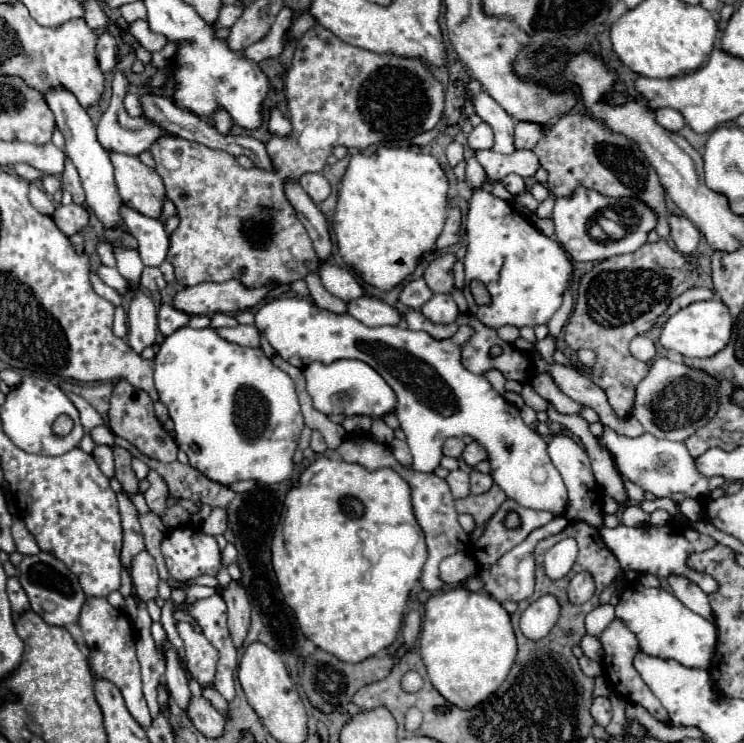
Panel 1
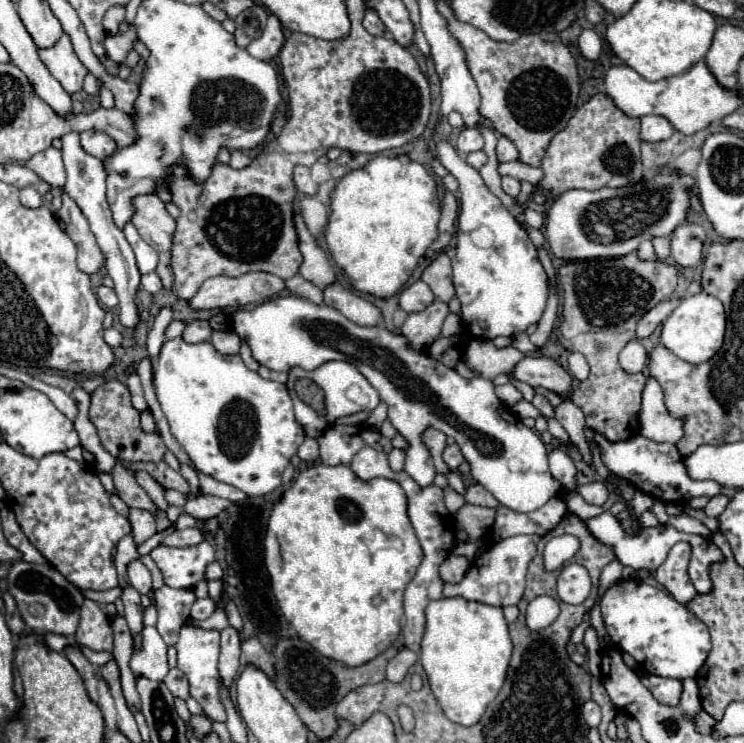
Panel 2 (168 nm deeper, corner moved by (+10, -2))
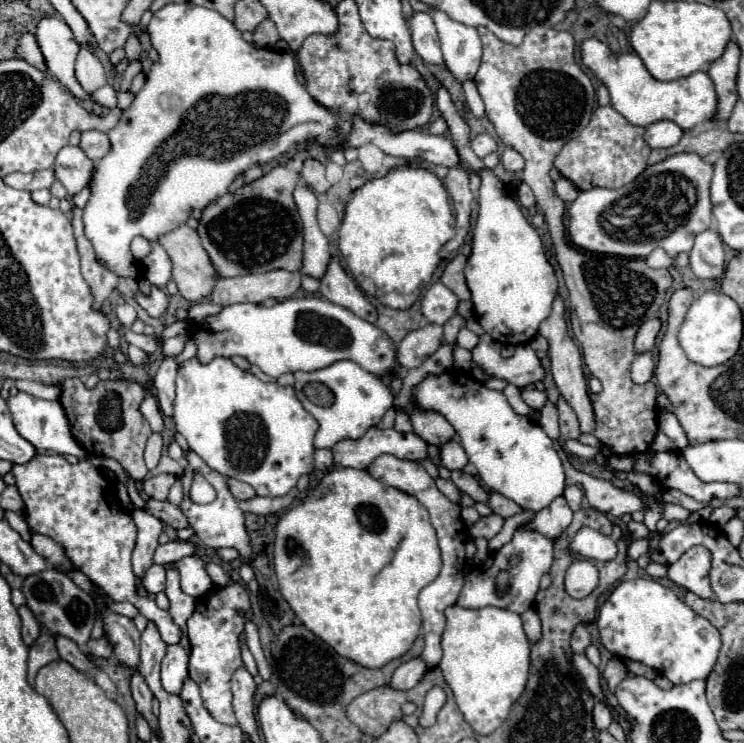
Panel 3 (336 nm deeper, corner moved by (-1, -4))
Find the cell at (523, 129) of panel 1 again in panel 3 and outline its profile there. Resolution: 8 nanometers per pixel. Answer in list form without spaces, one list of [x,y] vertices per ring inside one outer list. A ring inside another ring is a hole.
[[[506,147],[504,153],[502,153],[502,165],[508,169],[508,171],[522,171],[524,169],[524,157],[512,149],[512,147]]]

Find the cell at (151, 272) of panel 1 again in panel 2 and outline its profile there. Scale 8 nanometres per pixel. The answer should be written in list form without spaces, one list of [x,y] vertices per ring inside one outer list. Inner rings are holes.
[[[147,273],[147,275],[143,275],[141,277],[141,285],[143,285],[143,289],[145,291],[149,291],[149,293],[159,293],[161,289],[163,289],[163,285],[161,285],[161,279],[155,275],[155,273]]]

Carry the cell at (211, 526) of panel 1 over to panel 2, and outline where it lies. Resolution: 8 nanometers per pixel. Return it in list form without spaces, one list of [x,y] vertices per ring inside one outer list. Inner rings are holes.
[[[193,527],[193,529],[175,529],[173,533],[169,533],[167,537],[163,537],[161,545],[169,545],[169,547],[189,547],[189,545],[197,545],[205,541],[205,535],[201,529]]]

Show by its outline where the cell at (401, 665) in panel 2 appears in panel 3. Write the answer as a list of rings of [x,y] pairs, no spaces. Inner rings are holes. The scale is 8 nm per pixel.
[[[420,657],[410,659],[410,661],[402,663],[402,665],[394,671],[390,685],[396,687],[396,689],[412,689],[412,687],[422,679],[422,675],[424,675],[426,671],[428,671],[428,667],[426,667],[426,663],[424,663]]]

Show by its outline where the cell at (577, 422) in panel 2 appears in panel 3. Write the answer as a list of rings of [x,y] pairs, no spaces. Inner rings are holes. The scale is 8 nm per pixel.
[[[556,297],[554,307],[552,307],[552,313],[550,313],[550,317],[540,325],[538,333],[540,333],[542,337],[546,337],[548,343],[550,343],[552,375],[554,375],[554,381],[556,381],[558,391],[560,391],[562,397],[568,401],[568,405],[574,409],[574,413],[576,413],[576,417],[578,417],[578,423],[580,423],[580,431],[582,431],[582,433],[592,433],[594,427],[596,427],[596,417],[594,417],[594,409],[592,409],[592,403],[590,403],[586,377],[584,377],[584,371],[582,371],[582,357],[580,357],[580,351],[578,351],[578,347],[574,345],[572,337],[568,335],[566,321],[564,321],[564,305],[562,305],[562,299],[560,299],[560,297]]]

